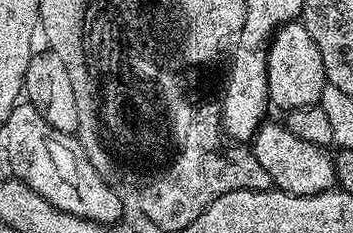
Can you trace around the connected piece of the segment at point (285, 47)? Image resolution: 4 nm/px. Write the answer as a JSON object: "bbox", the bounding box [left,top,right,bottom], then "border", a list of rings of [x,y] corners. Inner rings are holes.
{"bbox":[267,21,326,112],"border":[[[302,21],[283,23],[272,33],[267,47],[267,96],[270,105],[280,106],[283,112],[316,105],[322,99],[326,85],[325,64],[321,64],[321,52],[317,52],[313,36],[309,36]]]}

